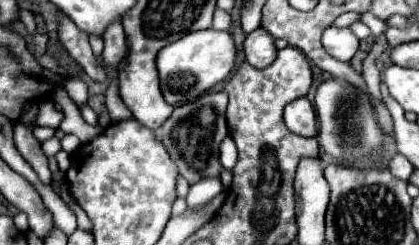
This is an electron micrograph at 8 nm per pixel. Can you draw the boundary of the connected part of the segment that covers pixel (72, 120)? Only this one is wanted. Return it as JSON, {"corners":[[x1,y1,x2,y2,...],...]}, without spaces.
{"corners":[[55,86,53,88,53,102,57,102,61,106,63,114,65,114,65,118,63,118,61,126,59,126,65,134,75,134,81,140,81,144,91,142,93,138,97,138,99,134,103,134,105,128,101,128,101,126,89,126,81,118,77,104,67,96,67,92,65,92,63,86]]}

